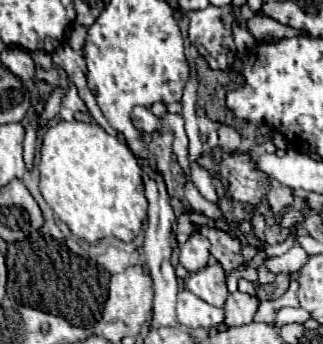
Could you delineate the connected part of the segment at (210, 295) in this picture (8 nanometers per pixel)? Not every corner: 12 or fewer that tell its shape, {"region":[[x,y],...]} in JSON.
{"region":[[216,261],[186,279],[186,289],[214,307],[228,297],[226,271]]}

